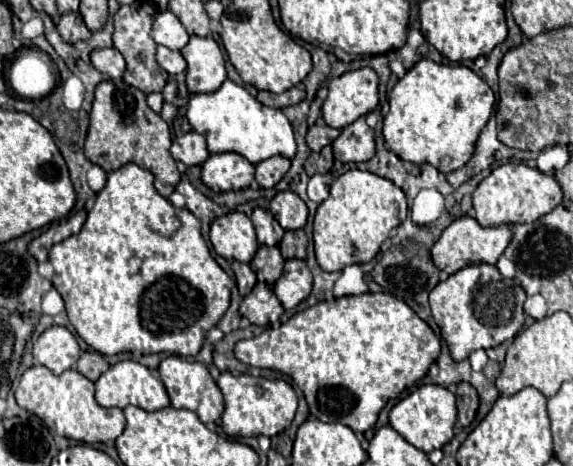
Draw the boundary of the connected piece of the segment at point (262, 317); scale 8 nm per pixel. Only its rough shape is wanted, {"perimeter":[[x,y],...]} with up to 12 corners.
{"perimeter":[[250,292],[240,314],[252,324],[268,328],[284,314],[274,294],[262,302]]}

